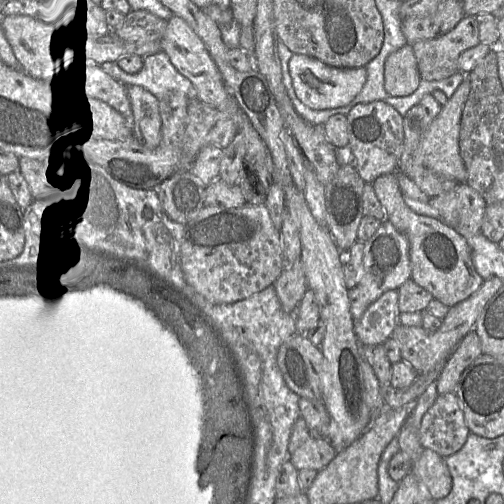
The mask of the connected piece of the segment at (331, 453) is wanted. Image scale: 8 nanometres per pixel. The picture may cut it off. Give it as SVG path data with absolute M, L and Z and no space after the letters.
M314 436L289 456L297 470L324 469L336 456L337 451L329 440Z

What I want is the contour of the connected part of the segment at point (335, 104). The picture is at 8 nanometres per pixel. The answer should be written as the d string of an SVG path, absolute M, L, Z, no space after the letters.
M294 54L289 61L289 71L297 98L314 110L327 110L347 106L362 90L366 67L338 68L303 54Z

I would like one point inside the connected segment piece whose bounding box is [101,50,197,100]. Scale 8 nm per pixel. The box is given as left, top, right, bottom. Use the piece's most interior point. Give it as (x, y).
(158, 75)

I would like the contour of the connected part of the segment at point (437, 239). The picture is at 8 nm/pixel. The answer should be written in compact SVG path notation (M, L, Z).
M394 173L379 176L372 182L372 186L387 214L387 219L408 239L411 280L449 308L464 301L481 287L485 280L474 267L471 250L465 237L442 220L420 215L411 210L404 201L404 195Z

